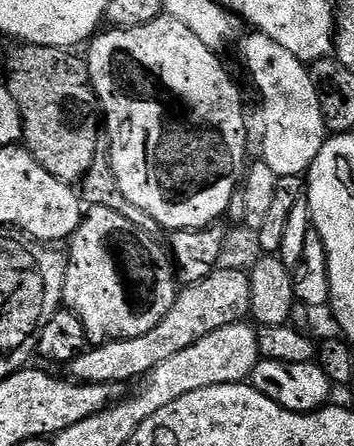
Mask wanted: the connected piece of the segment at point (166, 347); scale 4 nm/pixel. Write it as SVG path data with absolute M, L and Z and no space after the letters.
M216 269L207 279L194 285L185 285L180 290L167 315L147 335L139 335L135 339L109 341L106 345L90 347L71 362L68 362L68 376L73 379L88 379L93 383L118 383L117 381L133 381L144 378L163 359L171 359L183 351L183 347L191 347L191 343L199 343L203 335L211 335L211 331L219 331L219 327L234 325L245 321L250 316L251 283L248 272L243 270Z

